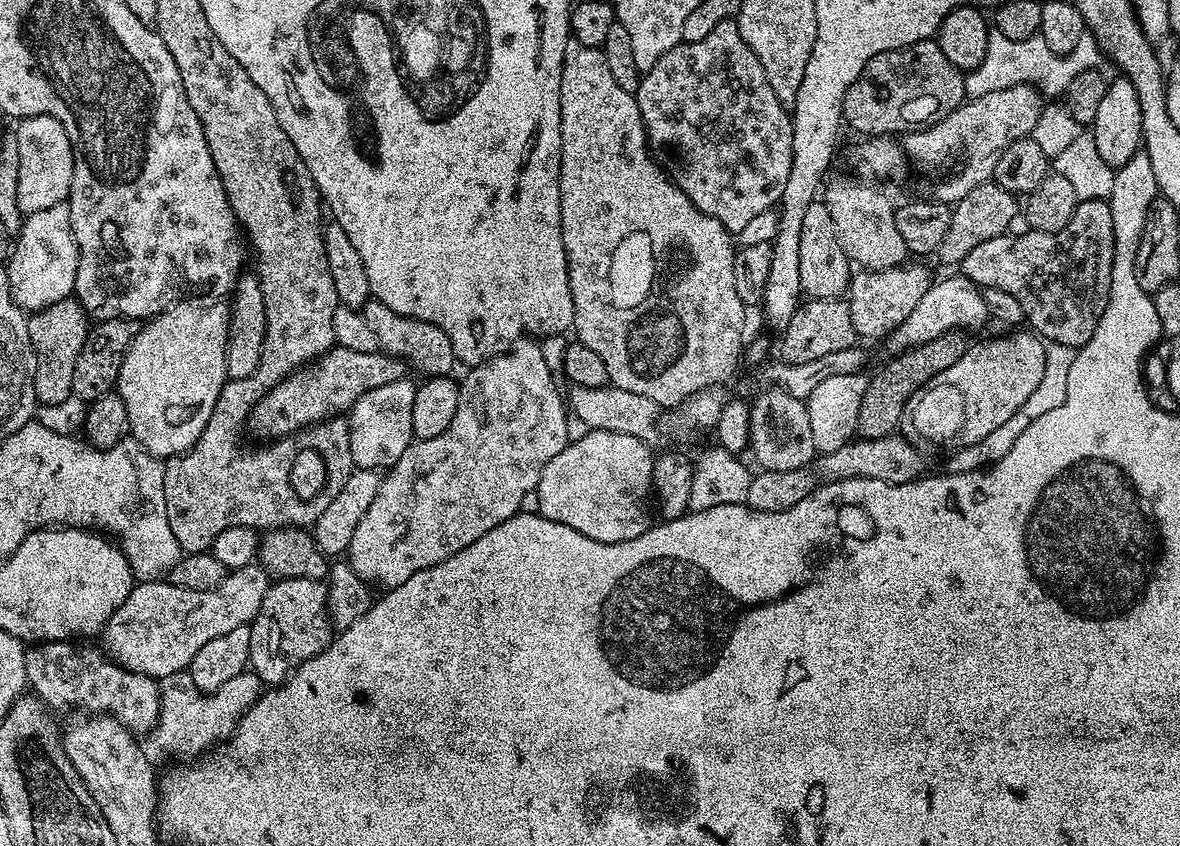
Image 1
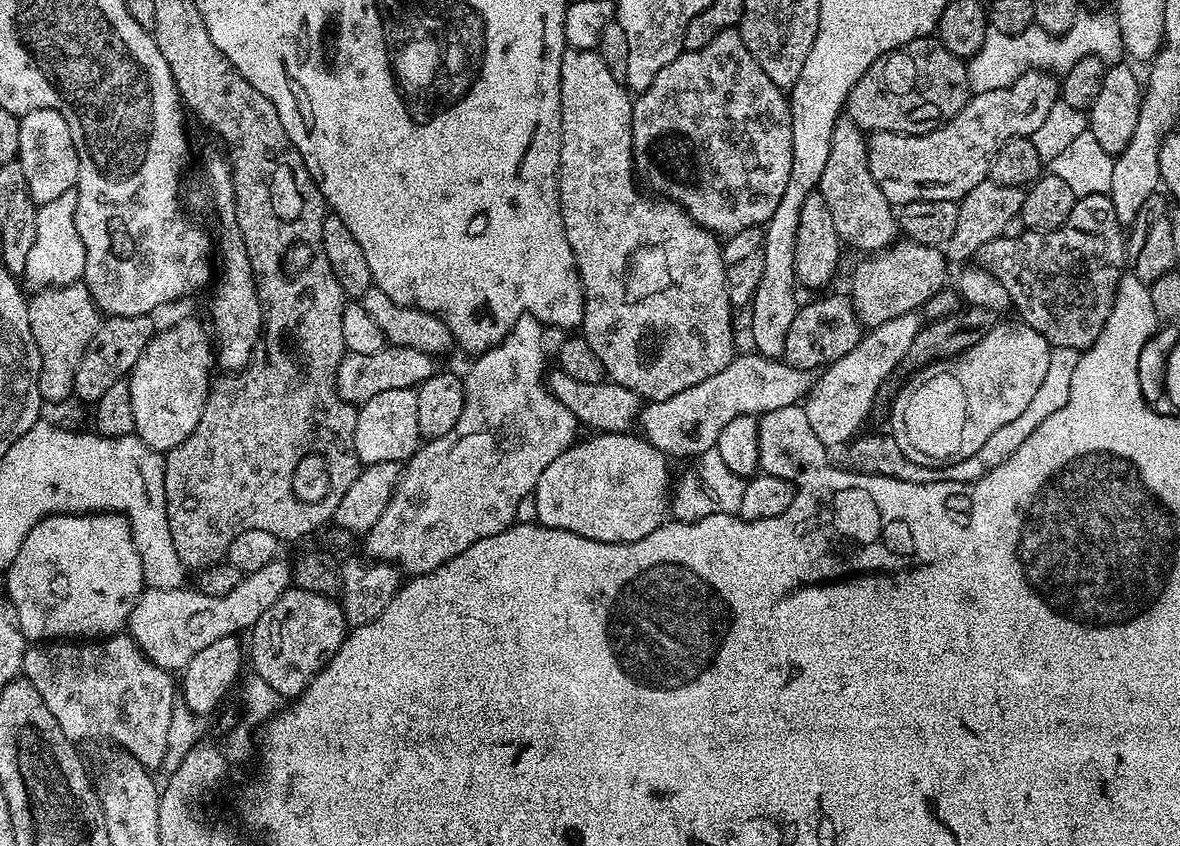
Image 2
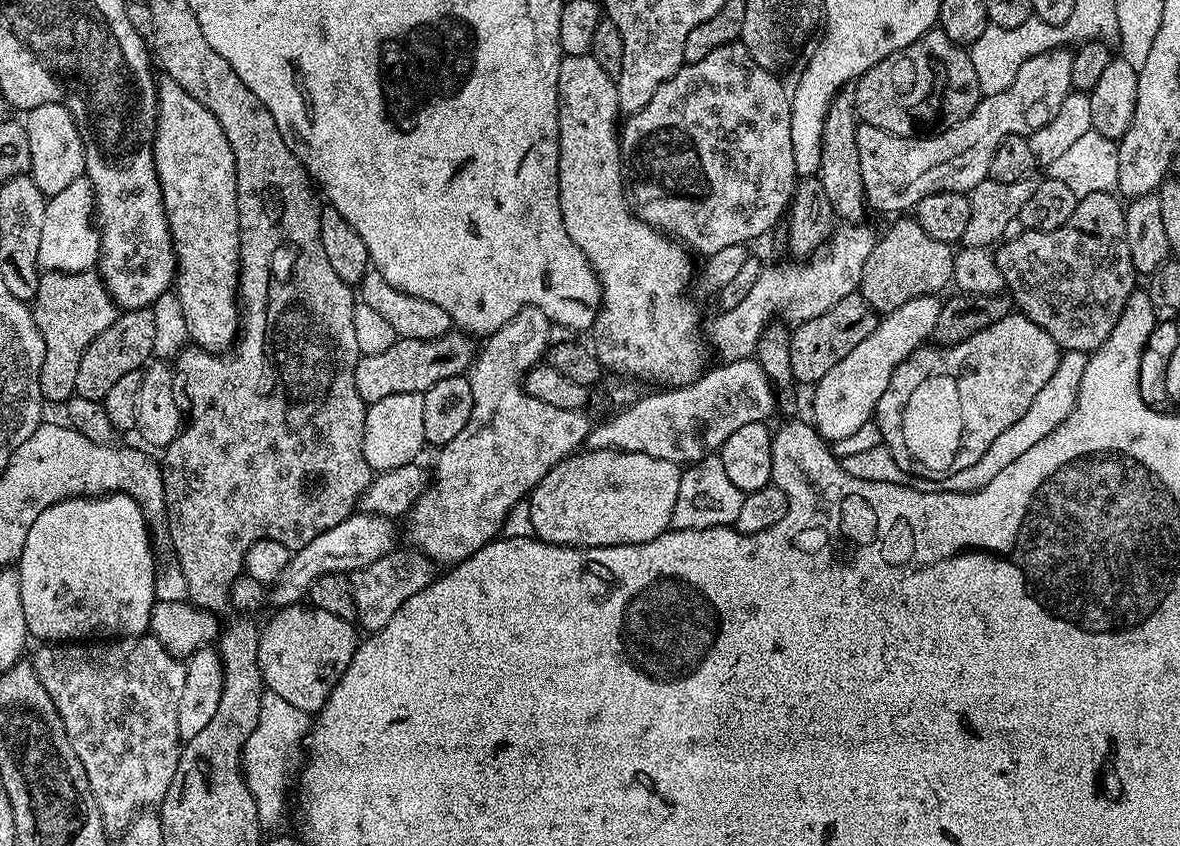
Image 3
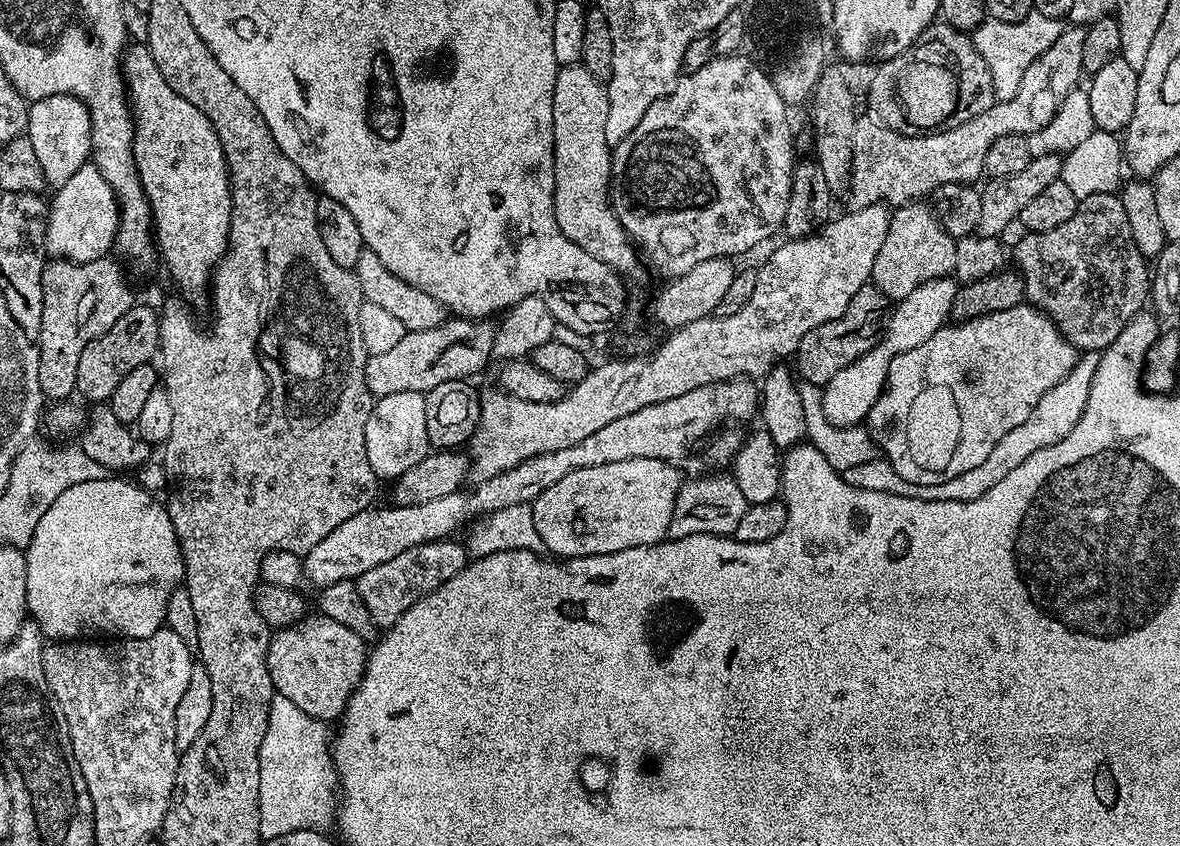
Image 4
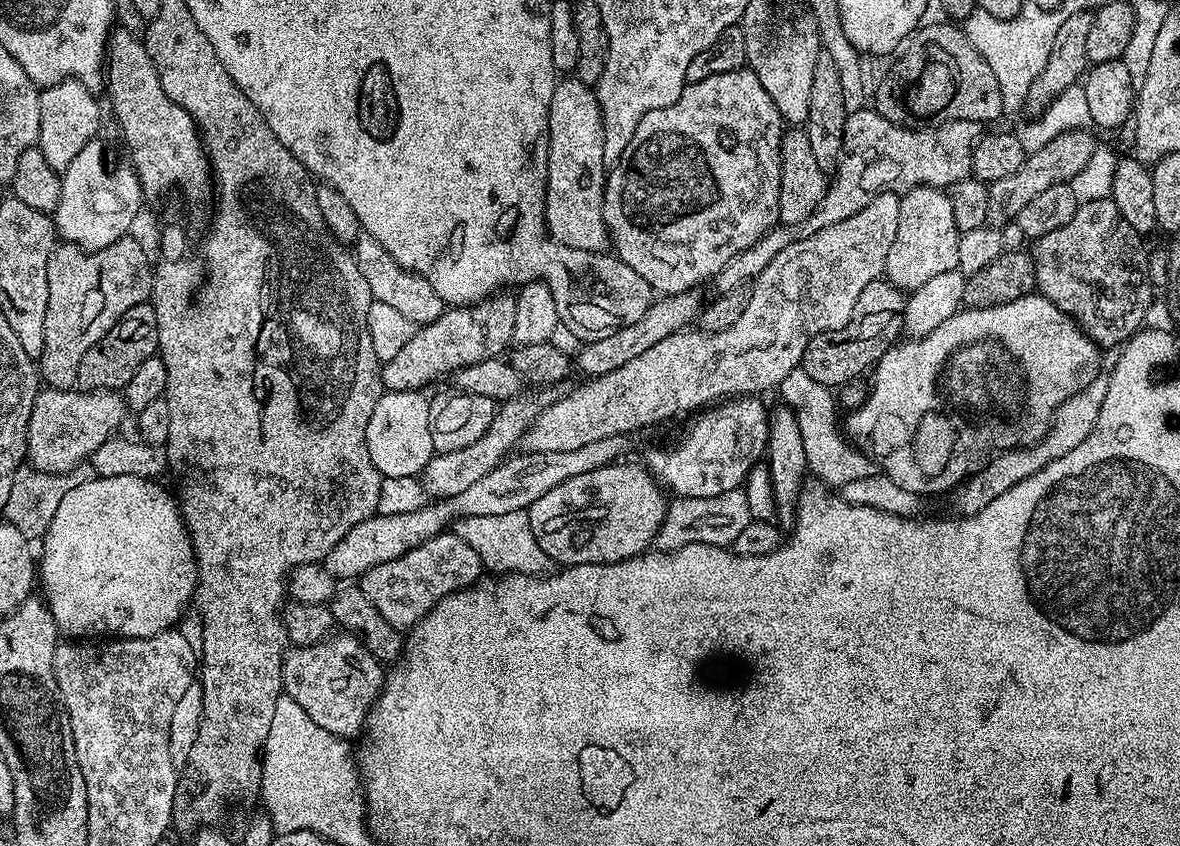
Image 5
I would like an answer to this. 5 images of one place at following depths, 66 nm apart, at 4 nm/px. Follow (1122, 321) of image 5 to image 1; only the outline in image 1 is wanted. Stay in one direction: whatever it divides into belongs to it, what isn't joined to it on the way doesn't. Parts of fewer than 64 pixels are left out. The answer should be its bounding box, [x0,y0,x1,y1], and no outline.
[958,199,1114,349]

